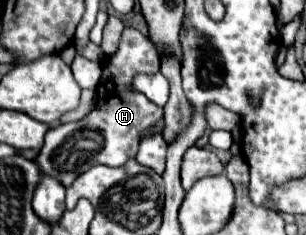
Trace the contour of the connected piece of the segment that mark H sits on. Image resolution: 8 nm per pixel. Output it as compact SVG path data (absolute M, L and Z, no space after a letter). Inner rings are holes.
M124 28L118 52L102 62L102 78L96 88L96 108L78 122L60 124L46 132L44 146L36 158L40 170L58 178L64 186L70 186L92 166L122 166L134 158L142 134L162 118L162 108L150 102L144 94L130 90L130 82L136 74L156 74L158 62L160 60L154 46L150 46L150 40L134 28Z

